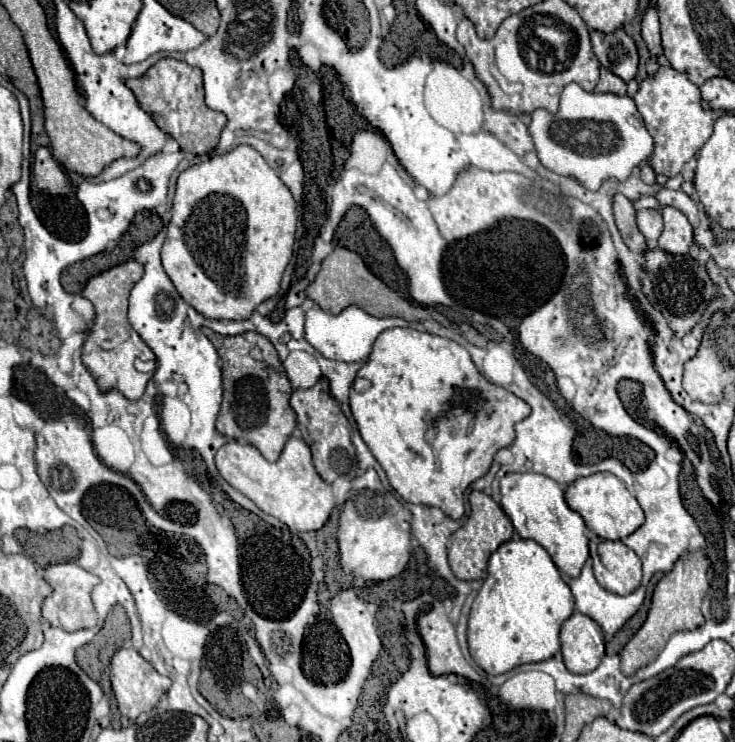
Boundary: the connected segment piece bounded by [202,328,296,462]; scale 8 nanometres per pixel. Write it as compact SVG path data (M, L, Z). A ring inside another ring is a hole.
M202 328L202 332L208 336L208 340L218 350L218 356L222 358L224 400L216 422L218 432L240 442L254 444L270 462L278 460L286 440L296 426L296 414L290 408L292 386L274 346L268 338L256 332L248 332L242 336L220 336L208 328ZM252 346L258 346L262 350L262 360L254 360L250 356Z

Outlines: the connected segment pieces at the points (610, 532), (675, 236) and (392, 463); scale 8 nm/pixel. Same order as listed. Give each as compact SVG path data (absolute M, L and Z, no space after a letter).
M598 472L594 476L578 478L576 482L572 482L566 488L564 496L566 496L566 502L570 504L570 508L574 508L586 520L586 526L592 532L596 532L602 540L622 540L644 524L644 512L642 512L638 500L610 472L604 472L604 474Z
M664 206L662 214L664 214L664 230L662 236L658 238L658 246L670 254L686 254L694 240L694 232L688 218L672 206Z
M412 328L384 330L376 338L374 350L358 376L370 380L370 388L364 392L351 389L350 408L366 446L386 470L390 486L404 502L436 506L454 520L464 516L464 490L488 472L500 448L514 442L514 424L530 416L530 406L524 400L502 386L486 382L464 346L450 338Z

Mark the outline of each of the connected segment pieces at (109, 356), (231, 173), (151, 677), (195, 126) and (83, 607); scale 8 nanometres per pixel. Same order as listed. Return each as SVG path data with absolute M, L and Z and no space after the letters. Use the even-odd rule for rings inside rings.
M128 260L102 274L92 276L82 292L96 308L94 328L90 330L84 342L82 362L86 364L88 372L96 378L100 390L118 388L130 400L138 400L144 394L148 380L152 378L152 374L138 372L134 368L134 360L136 358L154 360L154 352L146 346L146 342L134 332L134 328L128 322L128 296L134 284L142 278L142 274L144 274L144 266L136 260Z
M250 146L214 156L186 168L178 176L172 218L162 246L162 268L178 294L196 312L214 320L248 320L258 304L280 290L282 274L292 258L296 232L296 202L278 174Z
M120 648L110 664L110 680L112 680L112 690L118 700L118 708L122 716L128 720L136 720L142 712L150 712L160 696L170 688L170 678L158 674L150 662L146 662L134 648Z
M162 58L144 76L126 80L126 86L134 92L142 110L152 114L154 122L162 132L172 136L184 152L208 154L216 148L220 130L226 124L226 116L210 110L204 104L204 86L200 68L188 66L186 62L174 58Z
M64 562L64 564L52 564L44 568L44 580L54 588L54 592L42 604L42 616L52 626L72 632L80 628L92 628L96 624L96 610L90 600L90 592L100 582L98 576L86 572L84 568L80 568L74 562Z

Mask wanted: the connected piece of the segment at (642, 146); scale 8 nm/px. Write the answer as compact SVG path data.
M578 84L564 88L556 114L544 110L532 112L530 134L538 158L548 170L574 176L588 190L598 190L602 180L610 176L626 180L654 152L654 138L630 96L584 92Z

